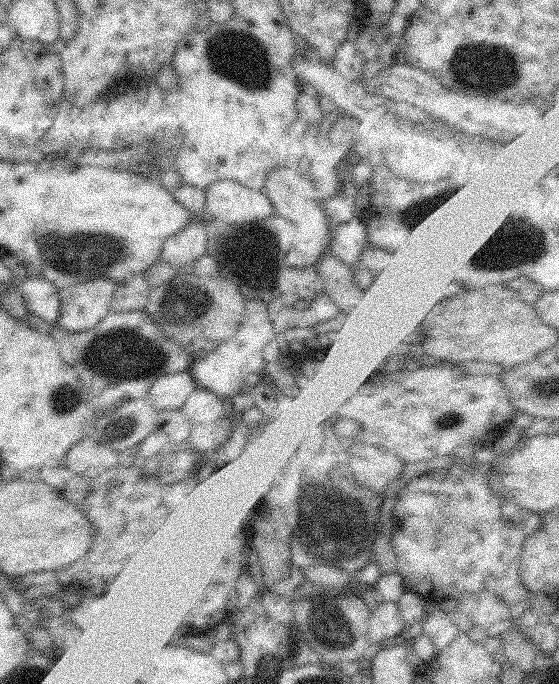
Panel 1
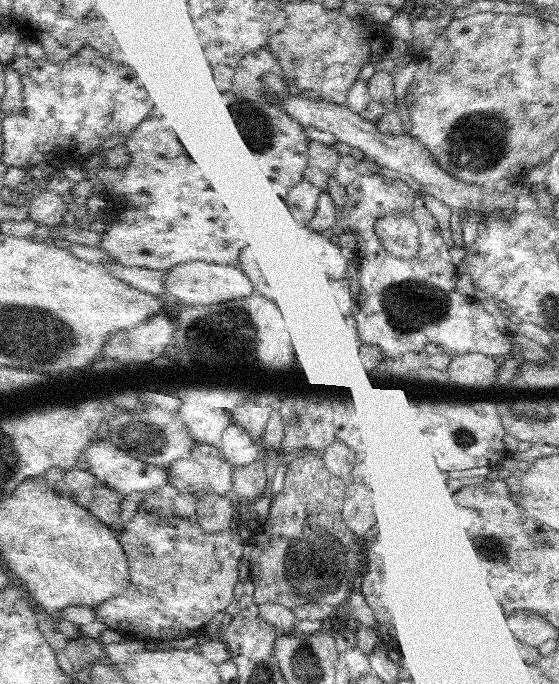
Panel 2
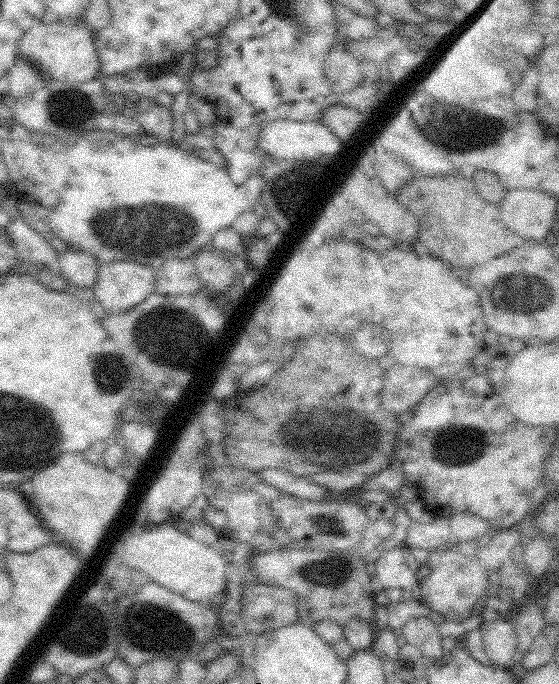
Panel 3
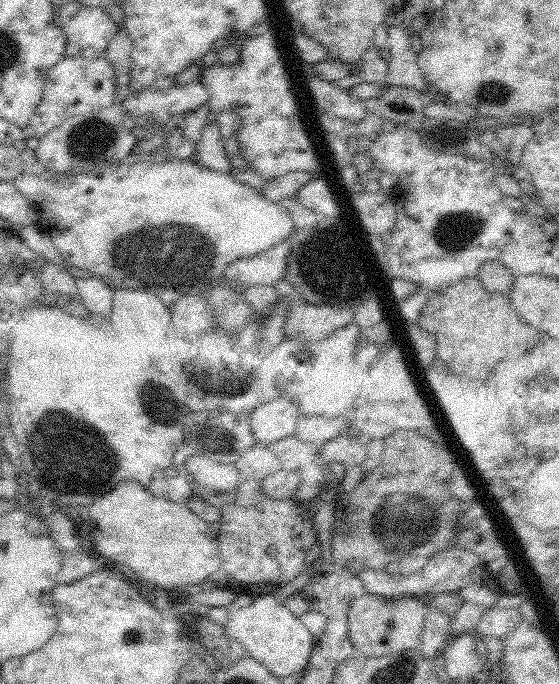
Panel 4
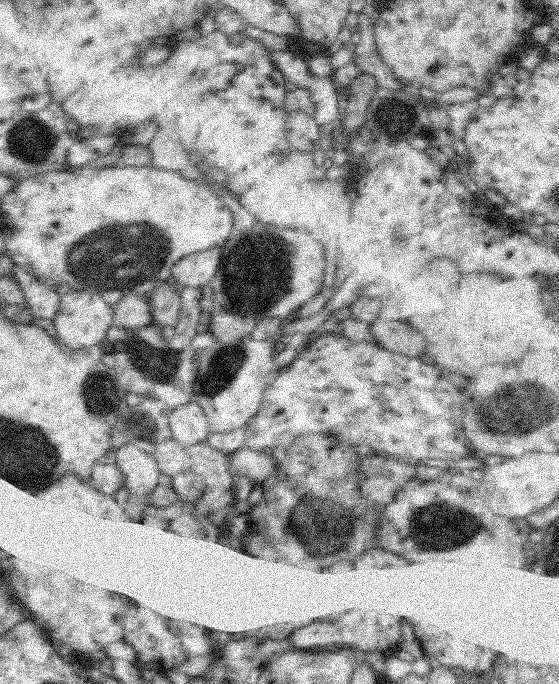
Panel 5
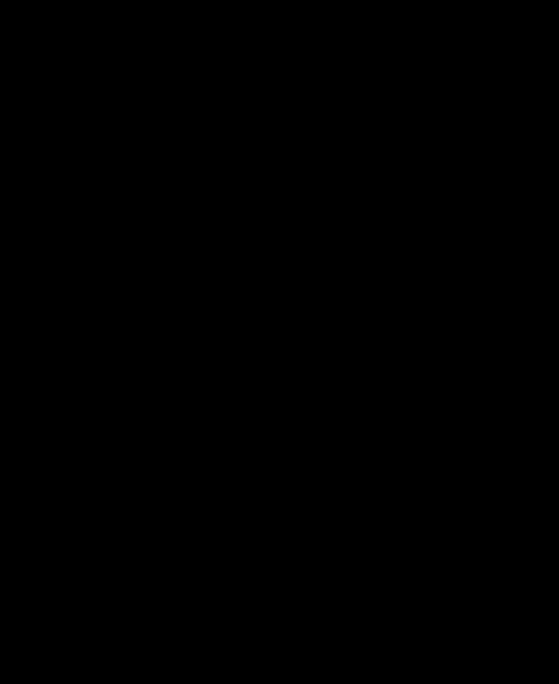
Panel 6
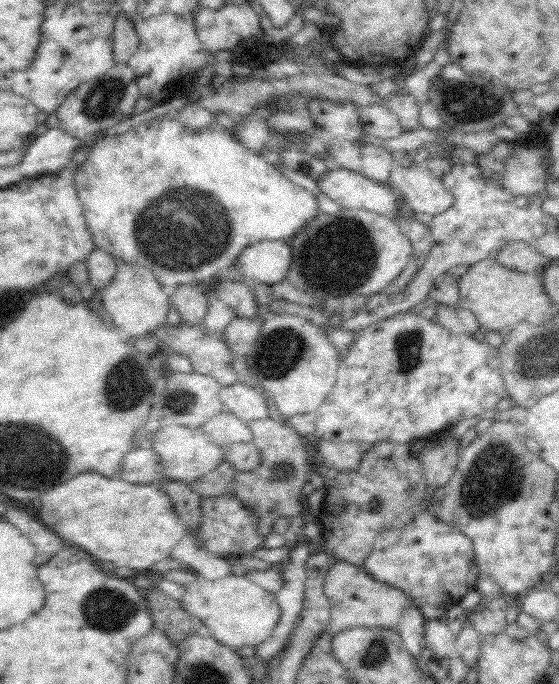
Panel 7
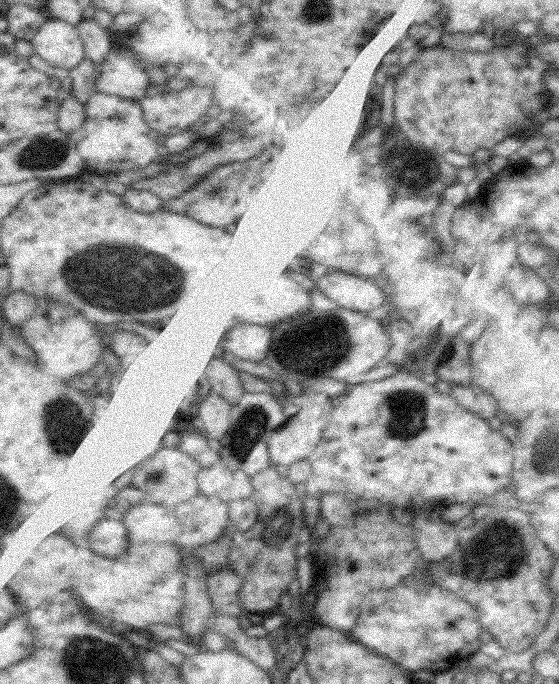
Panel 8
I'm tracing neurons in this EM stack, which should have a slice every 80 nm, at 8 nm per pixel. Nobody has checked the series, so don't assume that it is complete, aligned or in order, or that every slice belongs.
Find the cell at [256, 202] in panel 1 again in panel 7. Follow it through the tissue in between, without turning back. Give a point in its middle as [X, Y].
[355, 191]

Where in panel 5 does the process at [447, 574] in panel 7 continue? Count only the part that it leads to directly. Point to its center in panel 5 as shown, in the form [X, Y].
[374, 623]

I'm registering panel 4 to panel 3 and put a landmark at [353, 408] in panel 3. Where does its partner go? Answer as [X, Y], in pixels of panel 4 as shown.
[418, 489]

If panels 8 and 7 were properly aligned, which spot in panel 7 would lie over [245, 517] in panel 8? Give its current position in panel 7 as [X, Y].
[247, 460]

